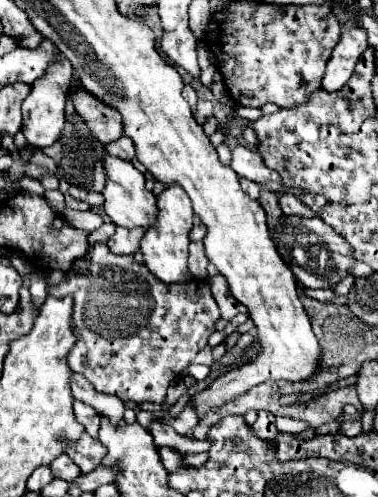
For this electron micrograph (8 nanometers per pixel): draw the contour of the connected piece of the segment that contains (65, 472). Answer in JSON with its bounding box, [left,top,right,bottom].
[51,453,81,481]

